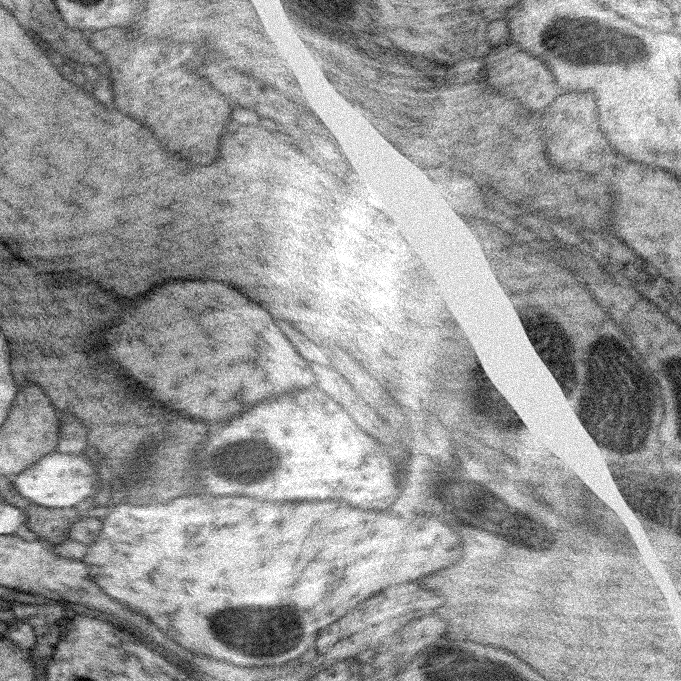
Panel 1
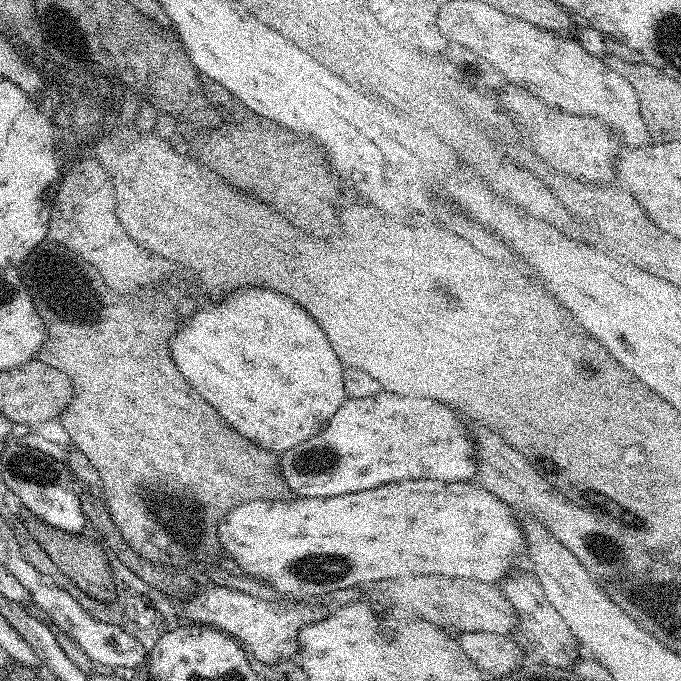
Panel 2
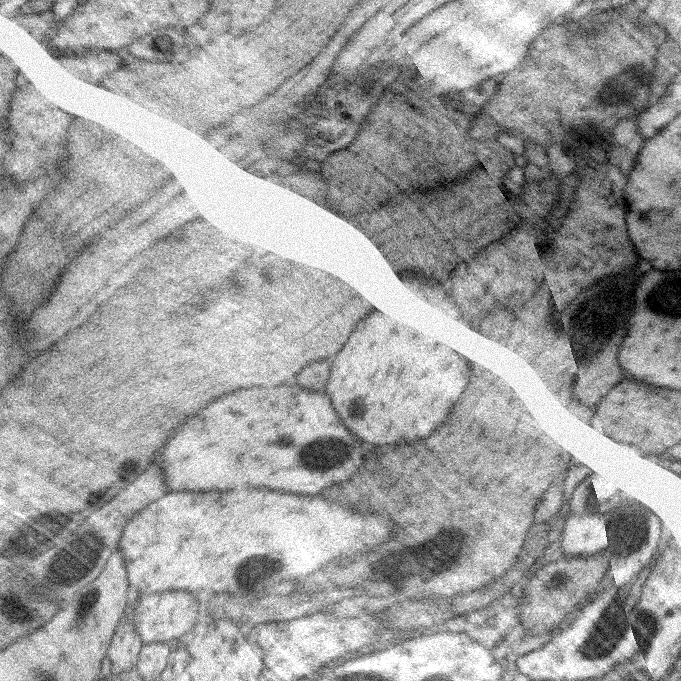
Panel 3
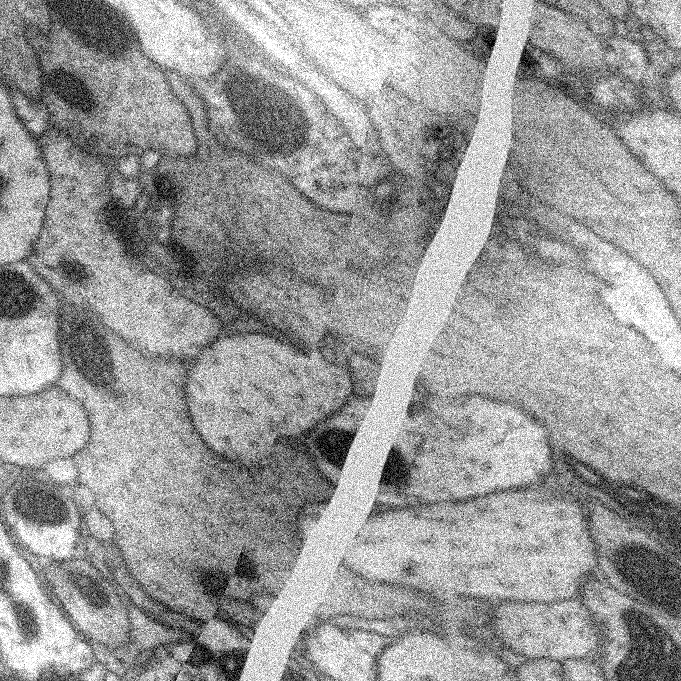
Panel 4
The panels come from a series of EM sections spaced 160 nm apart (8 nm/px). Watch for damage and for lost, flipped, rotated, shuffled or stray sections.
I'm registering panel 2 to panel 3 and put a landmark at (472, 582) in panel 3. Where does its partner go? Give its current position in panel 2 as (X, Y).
(167, 571)

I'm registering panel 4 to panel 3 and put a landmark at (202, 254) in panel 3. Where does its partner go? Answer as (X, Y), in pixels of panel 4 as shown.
(498, 256)

